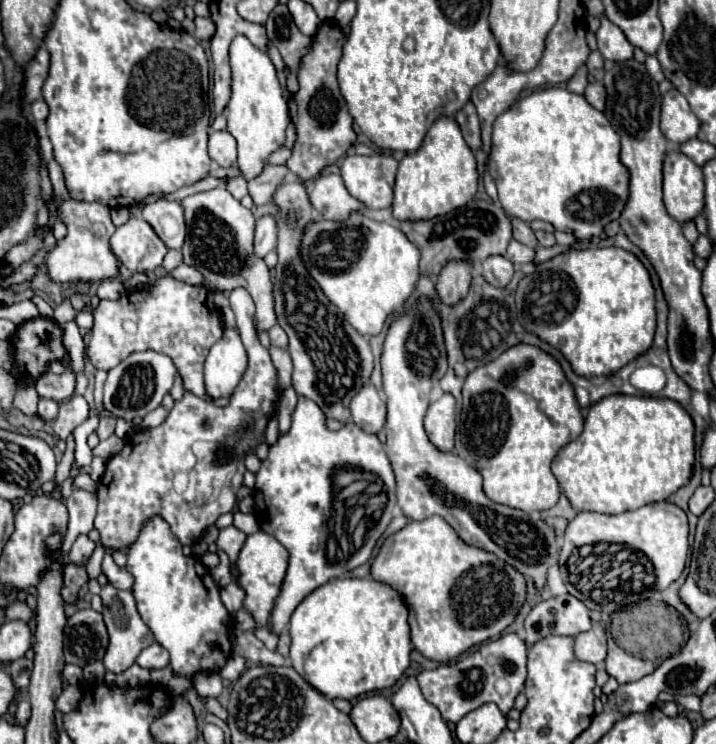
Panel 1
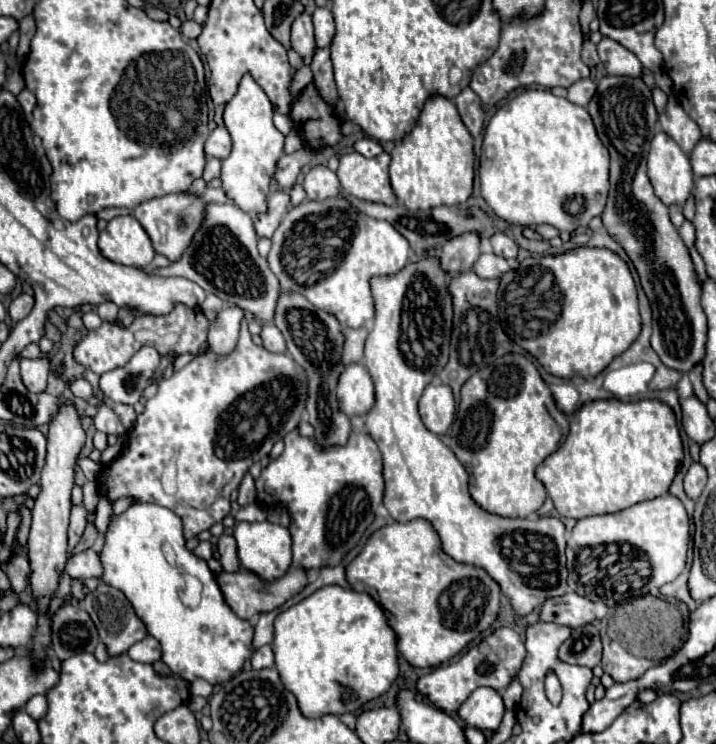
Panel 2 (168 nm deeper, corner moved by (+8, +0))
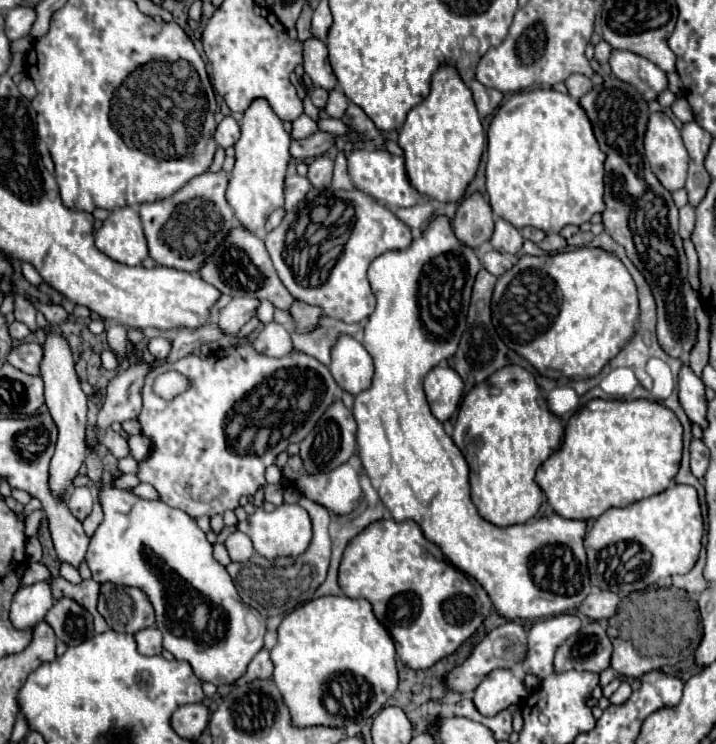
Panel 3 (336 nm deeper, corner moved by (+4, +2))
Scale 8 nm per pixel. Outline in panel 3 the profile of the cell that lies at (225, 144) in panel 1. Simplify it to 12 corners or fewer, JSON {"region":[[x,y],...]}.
{"region":[[224,117],[214,139],[224,149],[240,139],[240,127]]}

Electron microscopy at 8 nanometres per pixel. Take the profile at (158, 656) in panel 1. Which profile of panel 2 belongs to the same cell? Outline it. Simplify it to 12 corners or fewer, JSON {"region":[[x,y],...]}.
{"region":[[152,635],[134,643],[128,655],[138,663],[160,659],[160,643]]}

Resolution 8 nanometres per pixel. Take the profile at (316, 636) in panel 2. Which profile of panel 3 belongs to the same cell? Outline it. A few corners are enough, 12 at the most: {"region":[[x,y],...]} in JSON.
{"region":[[312,599],[270,651],[294,725],[350,725],[398,687],[370,601]]}

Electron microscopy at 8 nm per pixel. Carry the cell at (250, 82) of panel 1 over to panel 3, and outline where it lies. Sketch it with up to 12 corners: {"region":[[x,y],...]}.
{"region":[[262,97],[244,111],[226,199],[262,233],[284,205],[290,135]]}

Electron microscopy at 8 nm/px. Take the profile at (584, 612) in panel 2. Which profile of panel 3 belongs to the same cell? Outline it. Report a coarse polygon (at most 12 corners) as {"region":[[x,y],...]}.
{"region":[[592,591],[578,607],[590,619],[610,619],[618,595]]}

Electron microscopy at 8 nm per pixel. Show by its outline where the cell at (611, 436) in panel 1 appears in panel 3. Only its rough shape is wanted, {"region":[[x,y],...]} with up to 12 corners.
{"region":[[594,399],[536,473],[552,509],[596,519],[668,489],[682,425]]}

